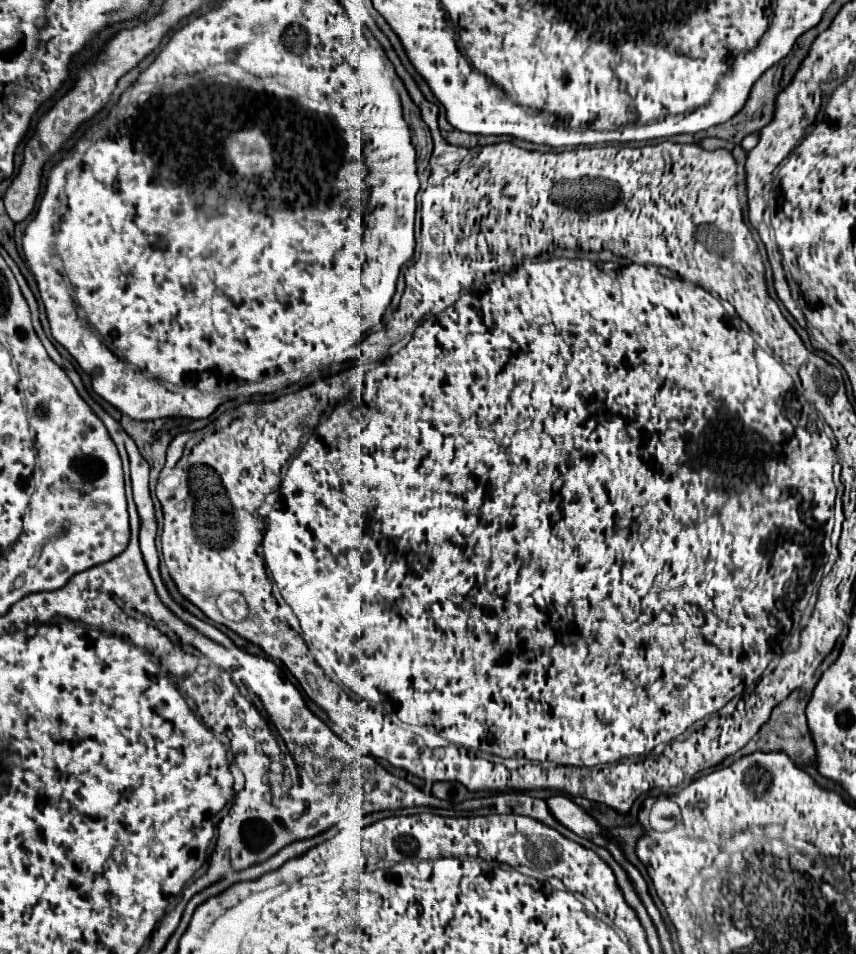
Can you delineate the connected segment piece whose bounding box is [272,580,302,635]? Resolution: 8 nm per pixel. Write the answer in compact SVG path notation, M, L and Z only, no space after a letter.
M273 582L273 588L272 588L272 593L275 597L275 599L278 602L279 609L281 610L282 613L282 618L300 635L302 635L301 627L299 624L299 621L297 617L294 615L291 607L286 604L282 596L280 595L280 592L278 588L276 587L275 582Z

